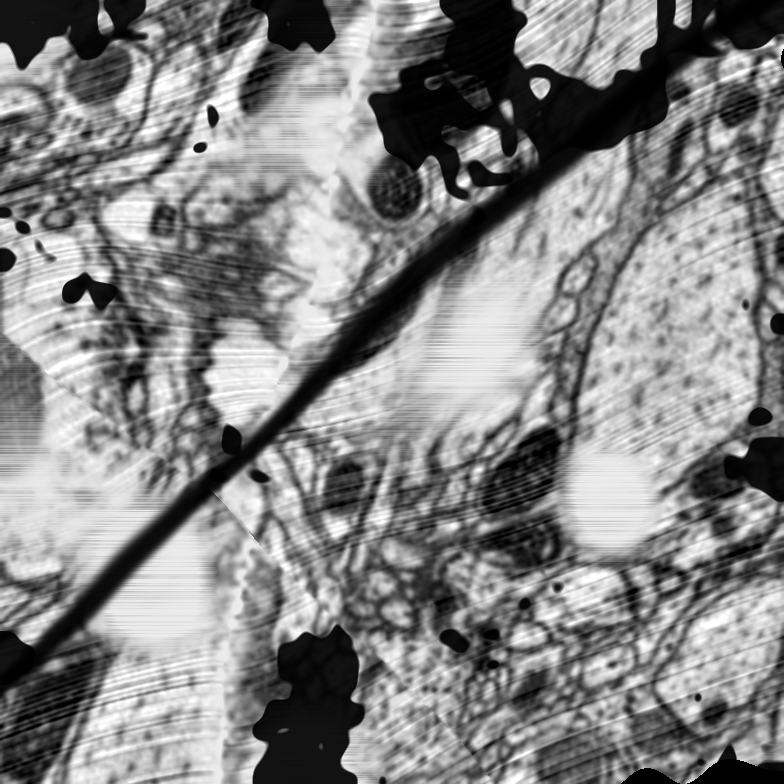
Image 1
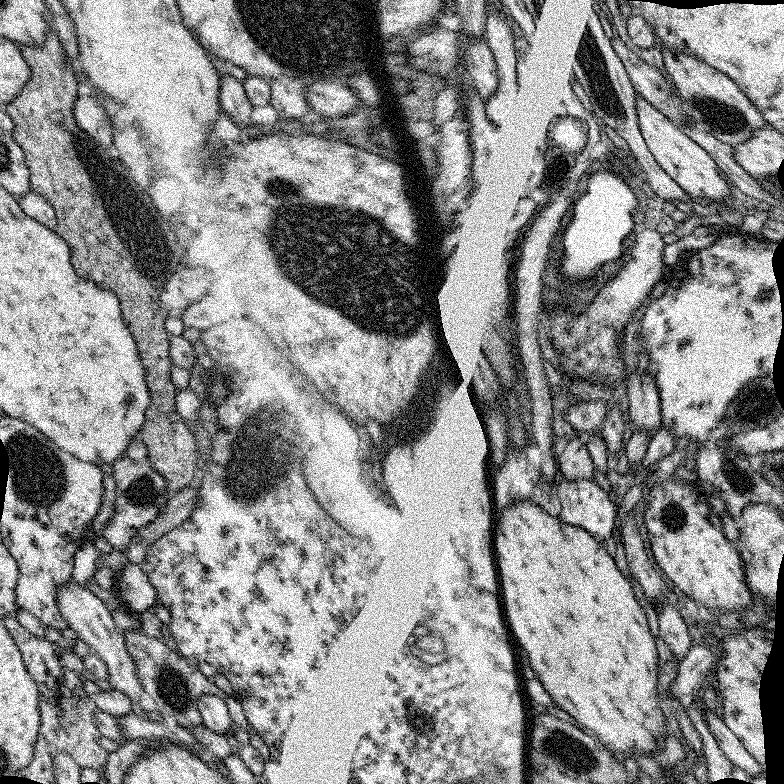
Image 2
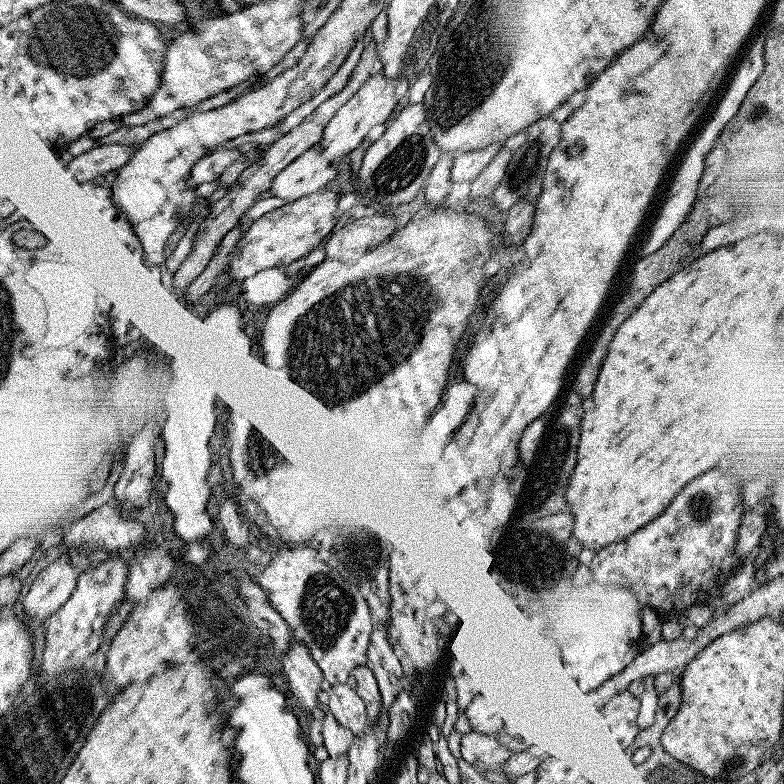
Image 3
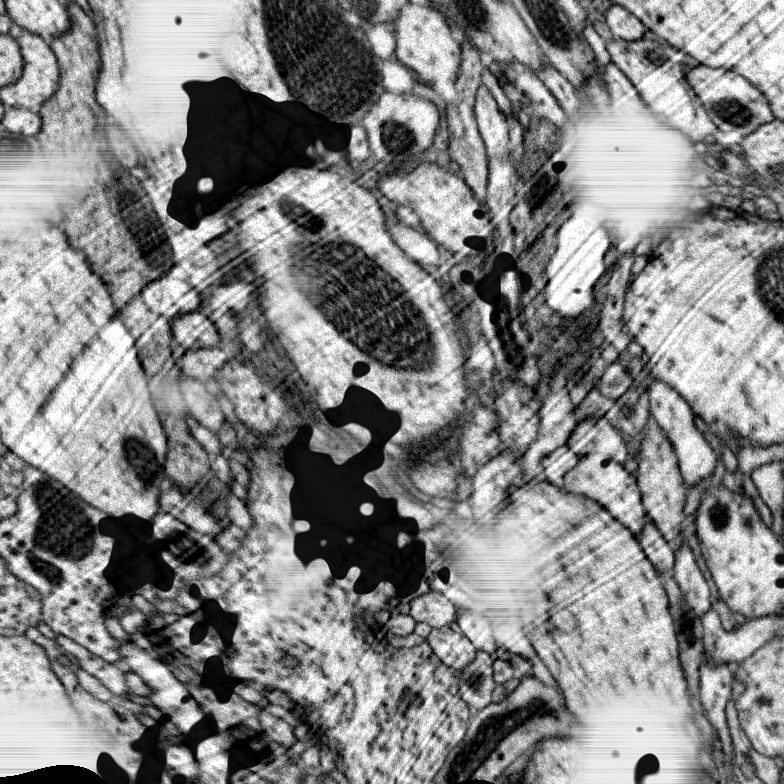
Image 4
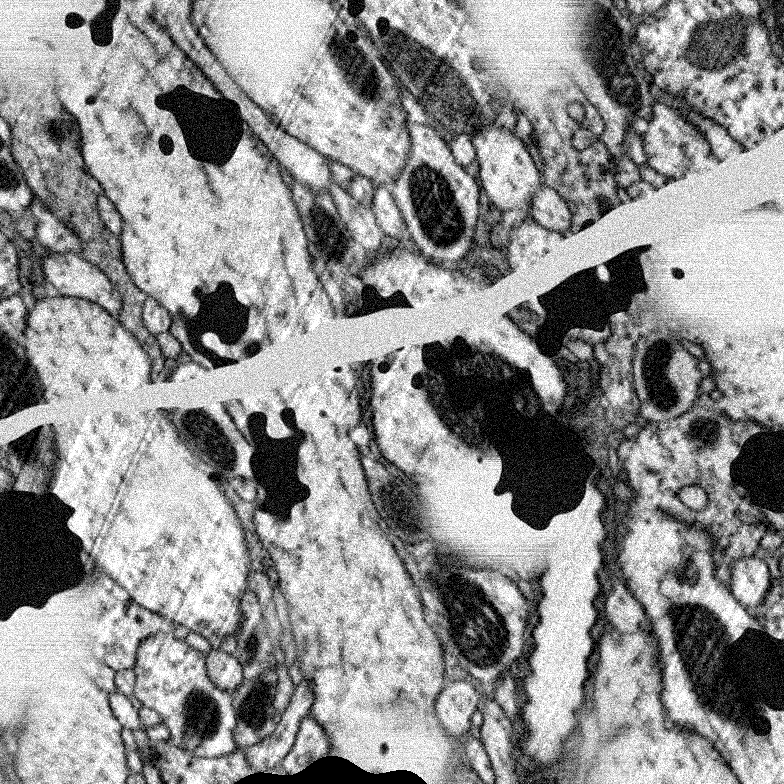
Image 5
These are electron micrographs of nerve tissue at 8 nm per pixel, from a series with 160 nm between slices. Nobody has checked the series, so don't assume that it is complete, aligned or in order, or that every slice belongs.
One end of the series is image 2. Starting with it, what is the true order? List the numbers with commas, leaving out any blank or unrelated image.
2, 4, 1, 3, 5

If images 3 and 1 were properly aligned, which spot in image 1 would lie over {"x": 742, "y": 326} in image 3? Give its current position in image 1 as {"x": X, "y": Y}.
{"x": 708, "y": 306}

